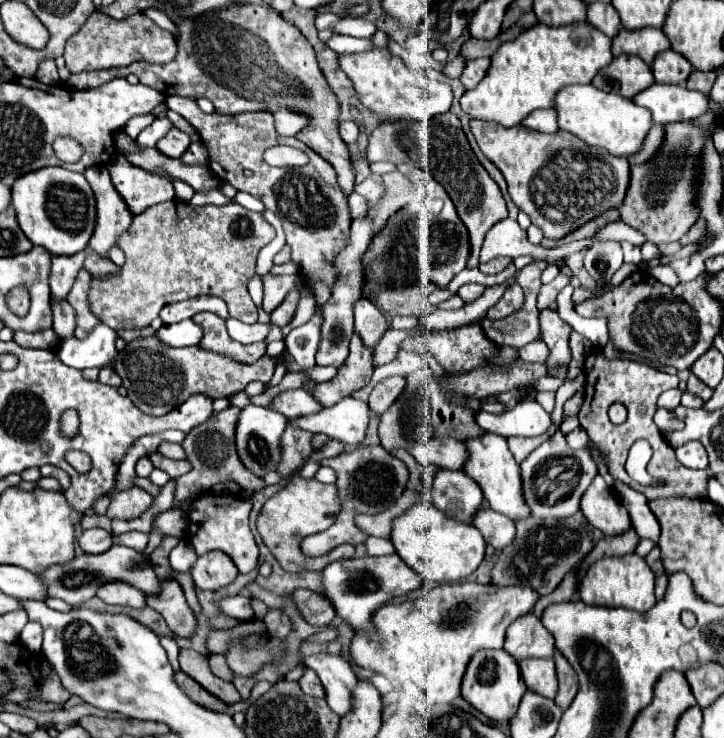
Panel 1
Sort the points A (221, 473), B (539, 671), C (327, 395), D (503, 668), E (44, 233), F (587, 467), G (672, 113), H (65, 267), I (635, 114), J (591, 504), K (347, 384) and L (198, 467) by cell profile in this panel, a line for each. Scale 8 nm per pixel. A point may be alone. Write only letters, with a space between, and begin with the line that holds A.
A L
B
C K
D
E
F
G
H
I
J

